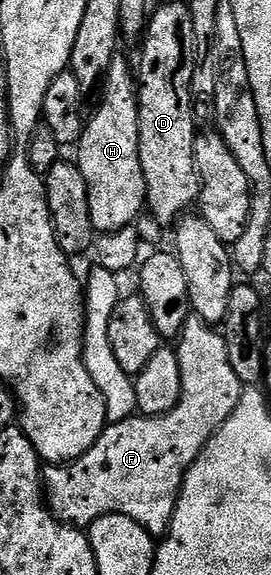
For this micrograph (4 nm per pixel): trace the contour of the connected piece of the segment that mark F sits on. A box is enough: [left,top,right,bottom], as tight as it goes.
[43,313,245,536]

